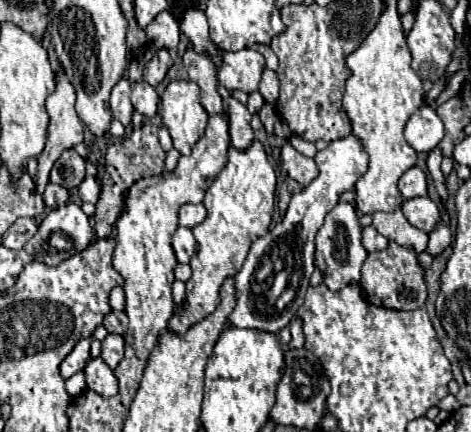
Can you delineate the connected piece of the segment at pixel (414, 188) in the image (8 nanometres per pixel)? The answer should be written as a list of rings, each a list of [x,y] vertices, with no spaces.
[[[411,167],[403,177],[399,179],[399,191],[405,199],[411,197],[427,197],[427,177],[425,171],[419,167]]]

